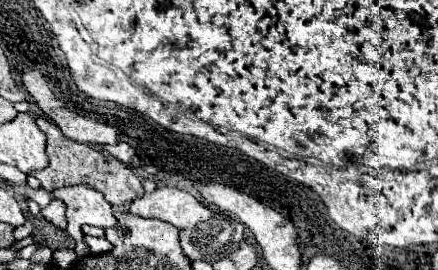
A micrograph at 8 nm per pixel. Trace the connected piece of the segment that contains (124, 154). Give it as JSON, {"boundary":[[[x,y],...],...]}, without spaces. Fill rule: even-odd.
{"boundary":[[[118,142],[118,144],[114,144],[114,146],[102,146],[102,150],[106,150],[108,154],[112,154],[116,160],[120,160],[120,162],[124,162],[124,164],[130,164],[130,160],[132,160],[132,156],[136,154],[134,152],[134,148],[132,146],[128,146],[126,142]]]}

